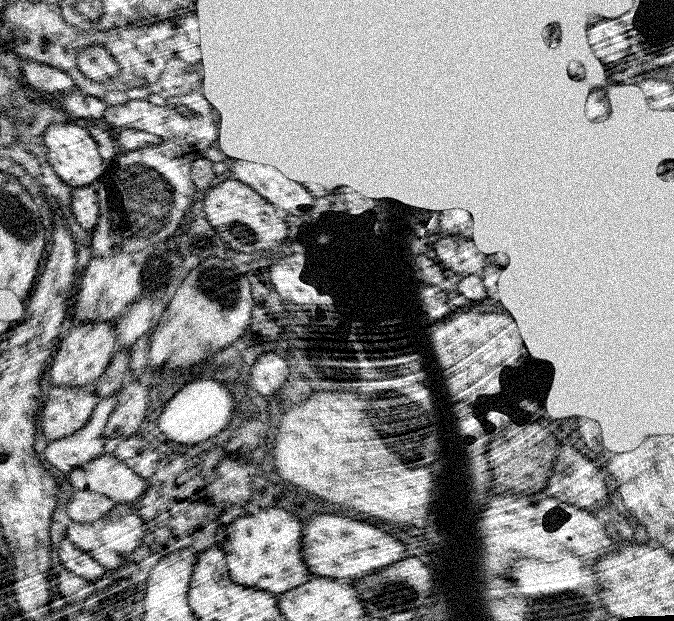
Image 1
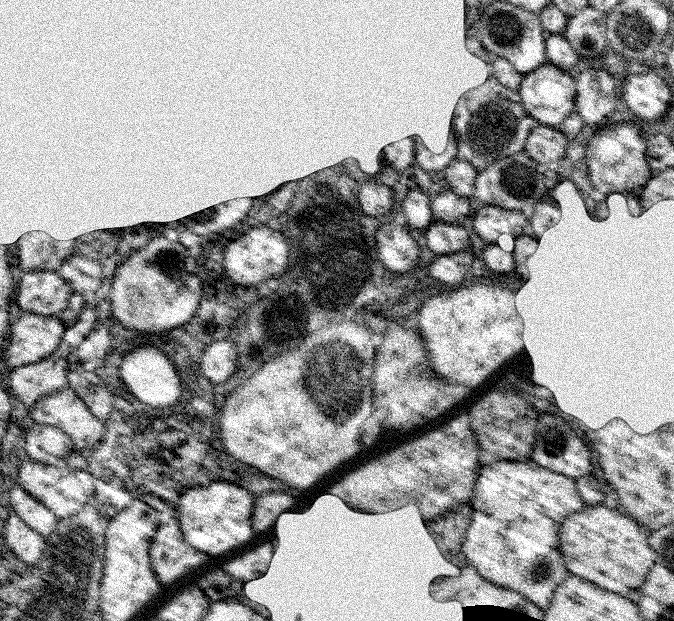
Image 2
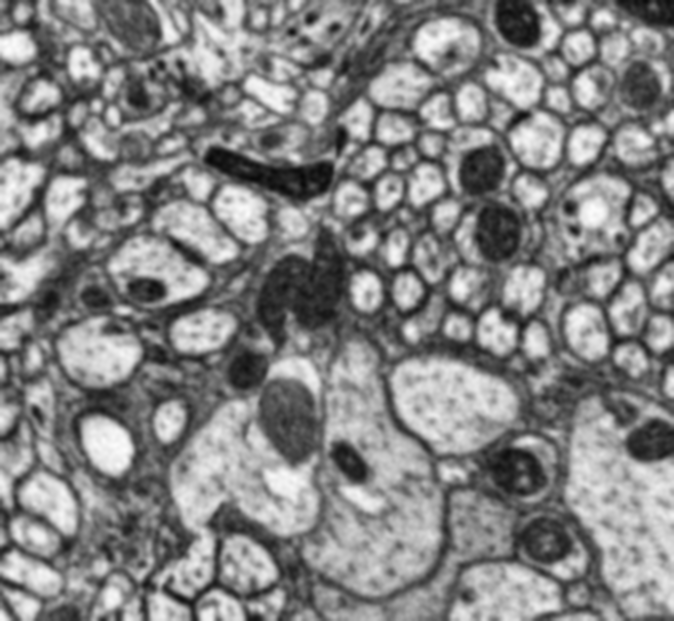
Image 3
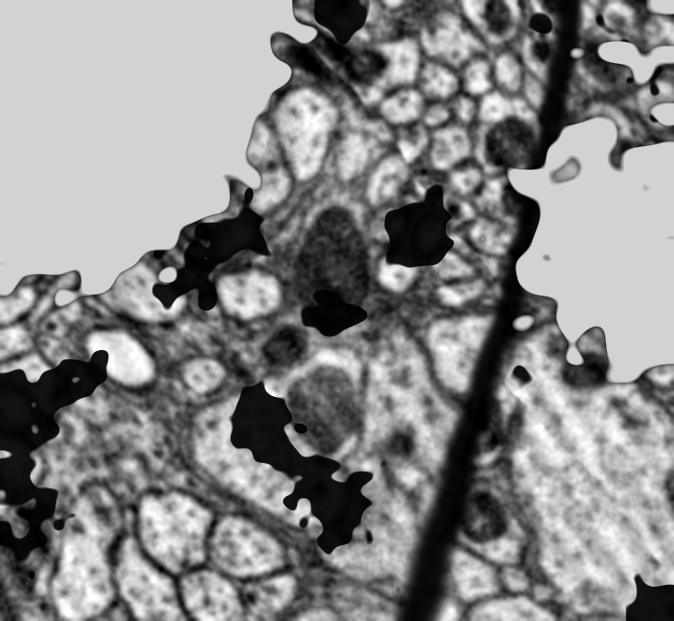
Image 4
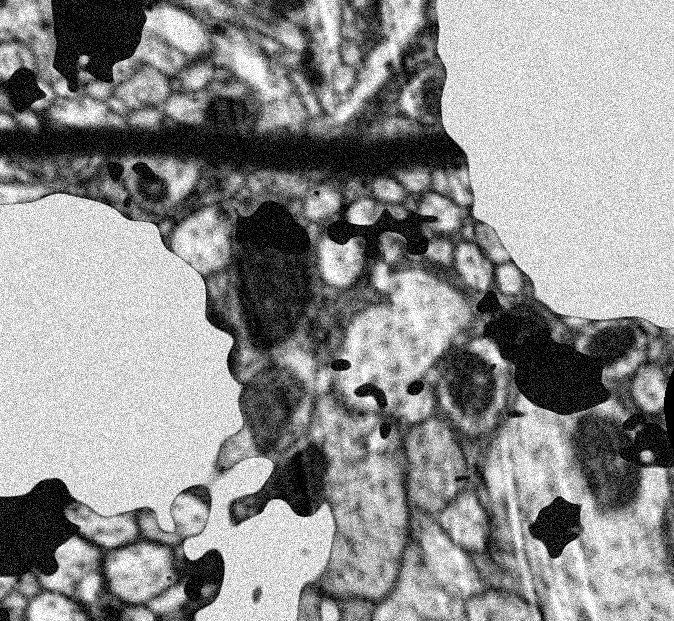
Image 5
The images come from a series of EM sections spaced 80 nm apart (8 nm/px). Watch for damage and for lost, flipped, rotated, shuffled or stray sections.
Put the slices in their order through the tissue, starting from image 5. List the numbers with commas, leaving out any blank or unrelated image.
5, 1, 2, 4, 3

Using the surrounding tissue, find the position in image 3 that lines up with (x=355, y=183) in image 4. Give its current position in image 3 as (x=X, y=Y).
(x=305, y=245)

